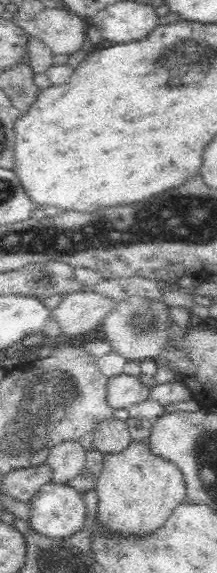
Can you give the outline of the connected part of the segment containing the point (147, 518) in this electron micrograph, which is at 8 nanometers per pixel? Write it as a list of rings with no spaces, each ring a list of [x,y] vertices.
[[[150,440],[131,442],[124,451],[103,454],[103,470],[96,480],[96,523],[122,534],[143,534],[159,528],[170,512],[187,500],[184,474],[176,463],[152,453]]]

